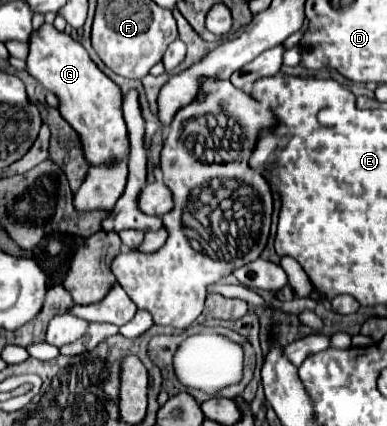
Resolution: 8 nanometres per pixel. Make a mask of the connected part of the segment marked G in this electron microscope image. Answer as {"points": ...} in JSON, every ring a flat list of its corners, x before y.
{"points":[[43,23,29,35,29,55,25,59,27,73,35,77,47,91,59,97,63,119,81,135,87,161,101,165,111,157,127,159,127,127,121,113,121,89,91,61,85,47,65,31]]}

